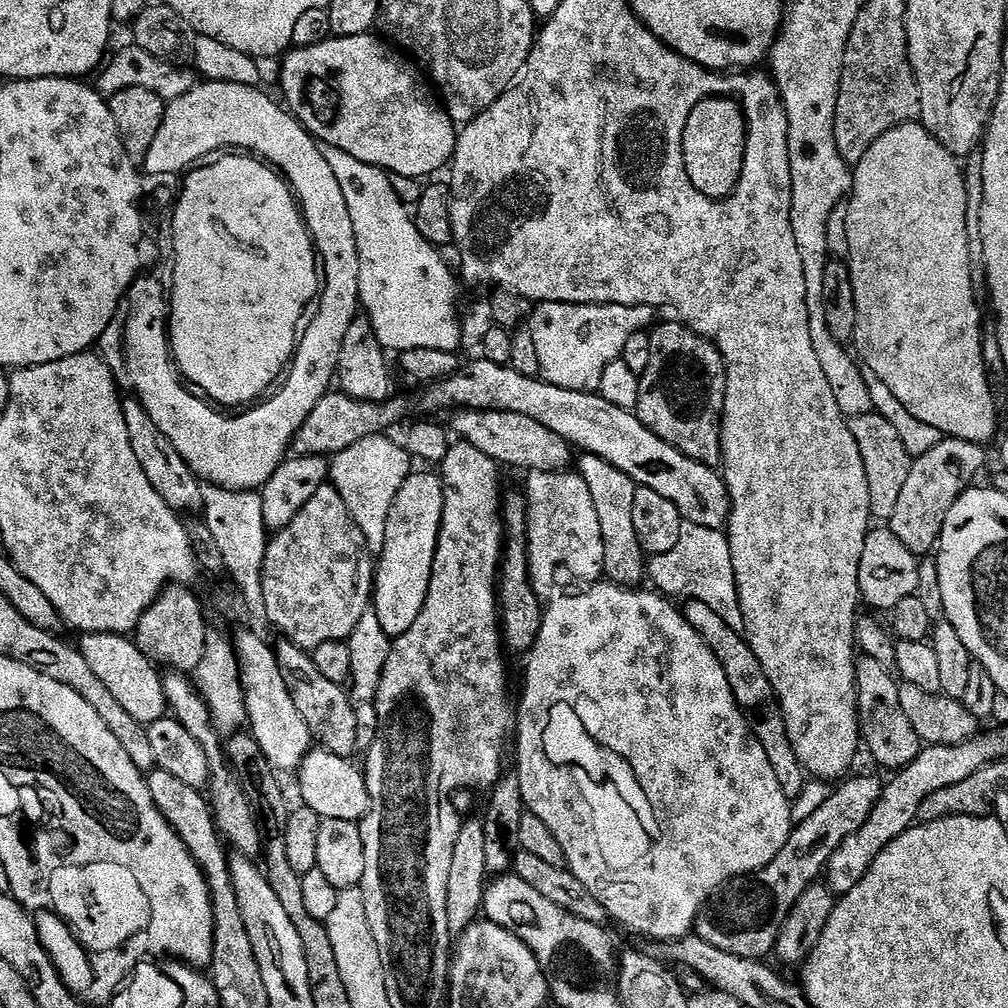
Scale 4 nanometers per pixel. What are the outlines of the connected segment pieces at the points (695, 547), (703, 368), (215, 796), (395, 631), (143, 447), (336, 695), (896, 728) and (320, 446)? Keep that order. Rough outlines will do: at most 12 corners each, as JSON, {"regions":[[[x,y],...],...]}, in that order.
{"regions":[[[685,523],[655,557],[669,598],[706,602],[743,633],[734,562],[719,528]],[[657,323],[635,414],[719,469],[724,355]],[[187,675],[164,676],[171,715],[206,750],[210,803],[235,851],[262,852],[262,825],[221,733]],[[413,471],[390,506],[374,611],[406,634],[430,590],[444,482]],[[124,400],[130,446],[178,514],[204,511],[204,484],[139,400]],[[274,651],[294,706],[330,753],[357,753],[355,703],[311,653]],[[856,661],[863,747],[884,768],[918,758],[922,742],[891,671]],[[331,392],[292,439],[292,456],[331,458],[408,412]]]}

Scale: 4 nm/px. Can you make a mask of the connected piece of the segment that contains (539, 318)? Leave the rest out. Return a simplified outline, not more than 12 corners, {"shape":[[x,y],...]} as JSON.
{"shape":[[537,303],[540,376],[599,382],[650,306]]}

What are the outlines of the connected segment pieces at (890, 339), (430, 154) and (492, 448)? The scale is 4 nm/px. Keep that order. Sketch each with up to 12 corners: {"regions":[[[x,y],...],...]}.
{"regions":[[[919,122],[854,166],[855,355],[941,437],[996,400],[961,161]],[[376,34],[293,47],[283,103],[320,144],[432,176],[457,125]],[[502,410],[457,411],[463,443],[501,466],[562,472],[573,449]]]}

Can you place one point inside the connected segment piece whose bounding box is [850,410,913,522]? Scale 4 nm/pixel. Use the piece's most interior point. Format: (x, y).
(888, 464)

